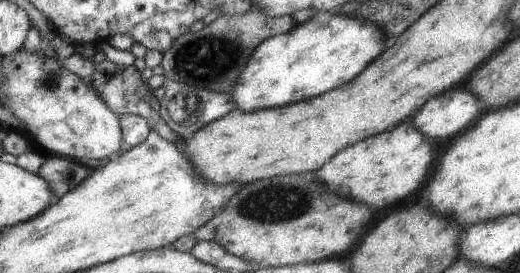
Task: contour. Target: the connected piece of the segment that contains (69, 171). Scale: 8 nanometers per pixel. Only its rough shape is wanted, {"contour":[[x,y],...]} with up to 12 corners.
{"contour":[[53,156],[39,170],[57,199],[82,186],[93,168]]}

